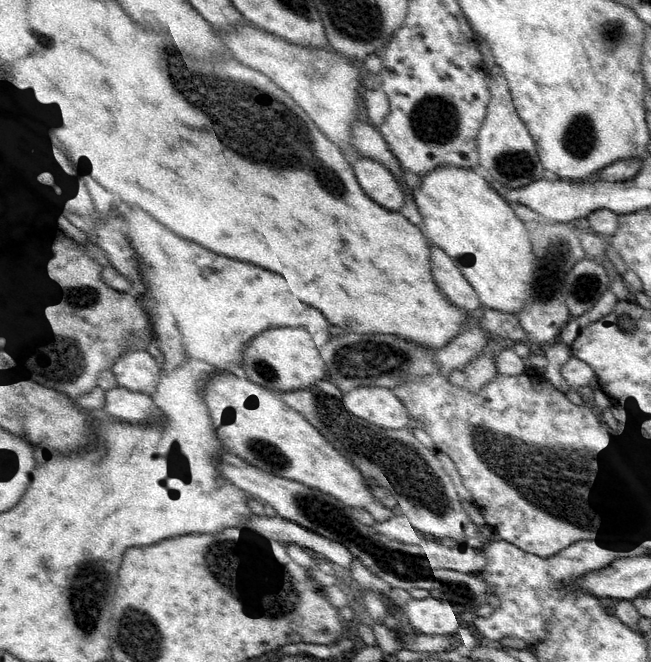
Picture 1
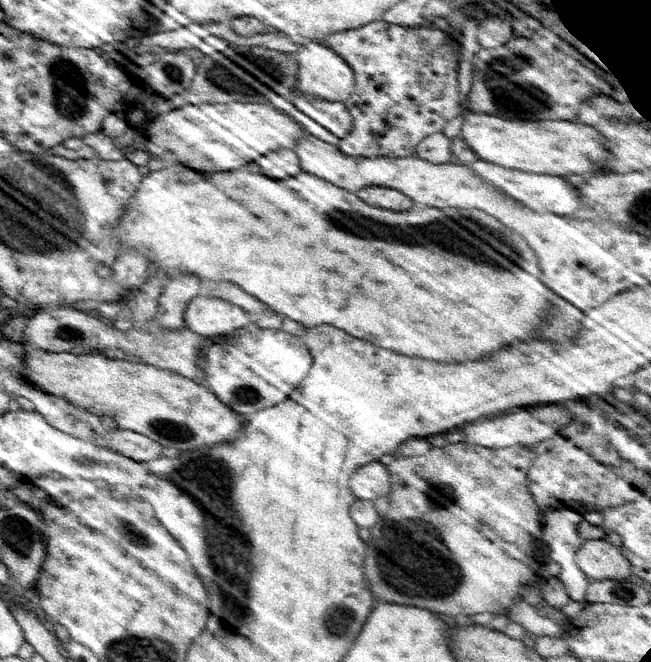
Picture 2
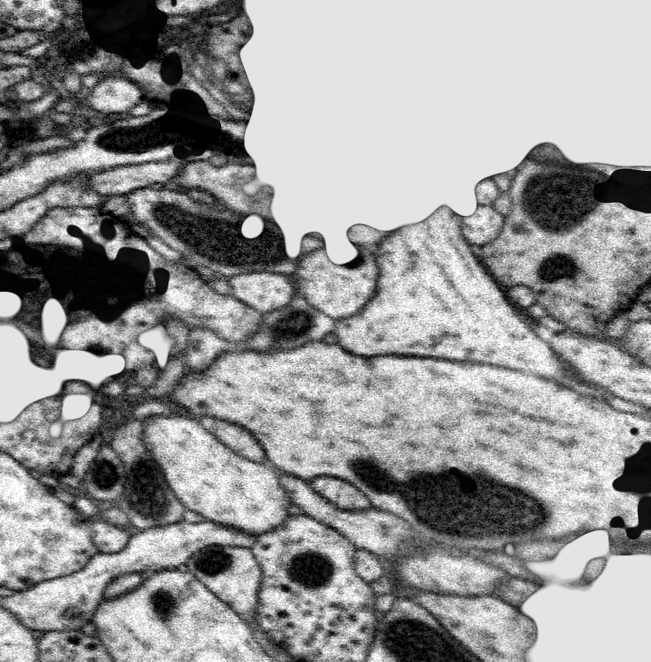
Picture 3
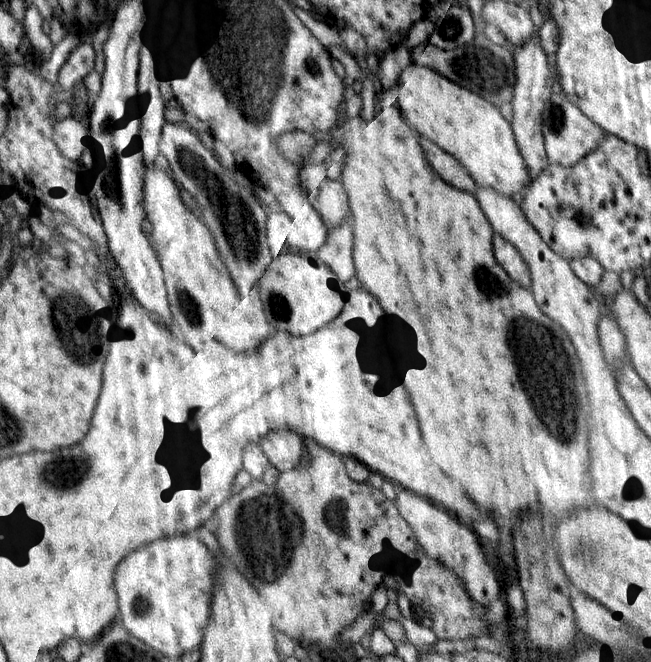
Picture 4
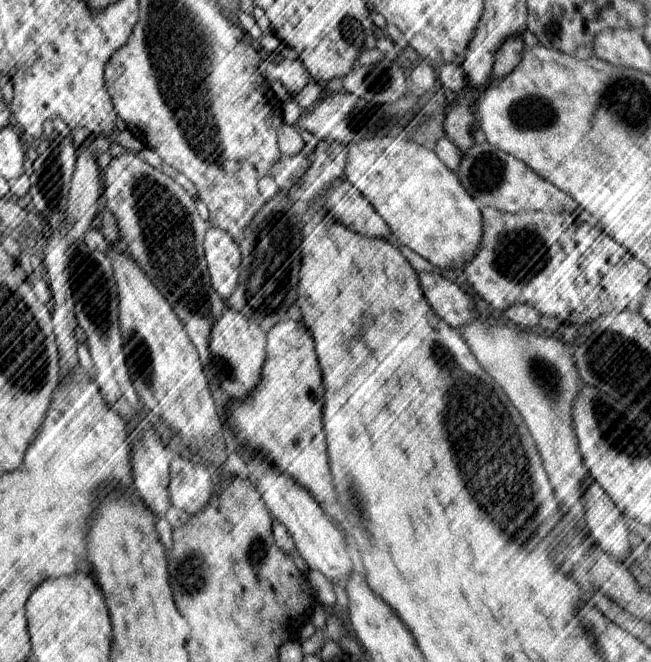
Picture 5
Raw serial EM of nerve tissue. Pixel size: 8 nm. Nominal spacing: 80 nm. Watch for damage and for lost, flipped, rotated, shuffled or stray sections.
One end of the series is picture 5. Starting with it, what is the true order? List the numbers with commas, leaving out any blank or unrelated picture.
5, 1, 3, 4, 2

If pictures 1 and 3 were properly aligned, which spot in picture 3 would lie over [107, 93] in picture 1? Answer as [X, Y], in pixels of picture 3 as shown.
[602, 468]

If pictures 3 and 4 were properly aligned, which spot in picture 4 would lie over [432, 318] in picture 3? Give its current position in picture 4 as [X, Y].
[360, 382]

